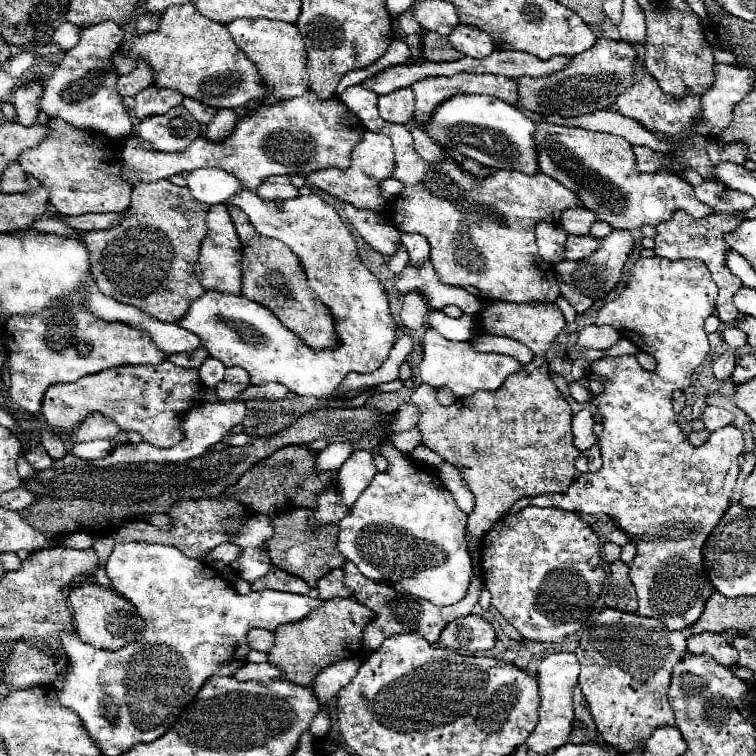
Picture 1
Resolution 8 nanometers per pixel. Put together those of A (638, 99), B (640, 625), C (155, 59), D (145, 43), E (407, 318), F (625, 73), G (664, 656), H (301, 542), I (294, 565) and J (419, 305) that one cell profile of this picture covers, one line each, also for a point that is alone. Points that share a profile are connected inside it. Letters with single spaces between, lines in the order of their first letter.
A
B G
C D
E J
F
H I

